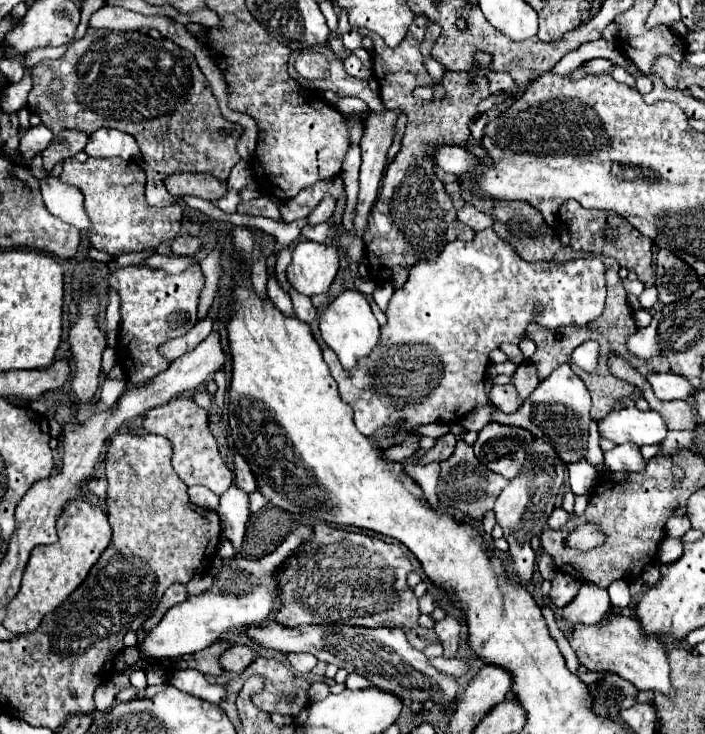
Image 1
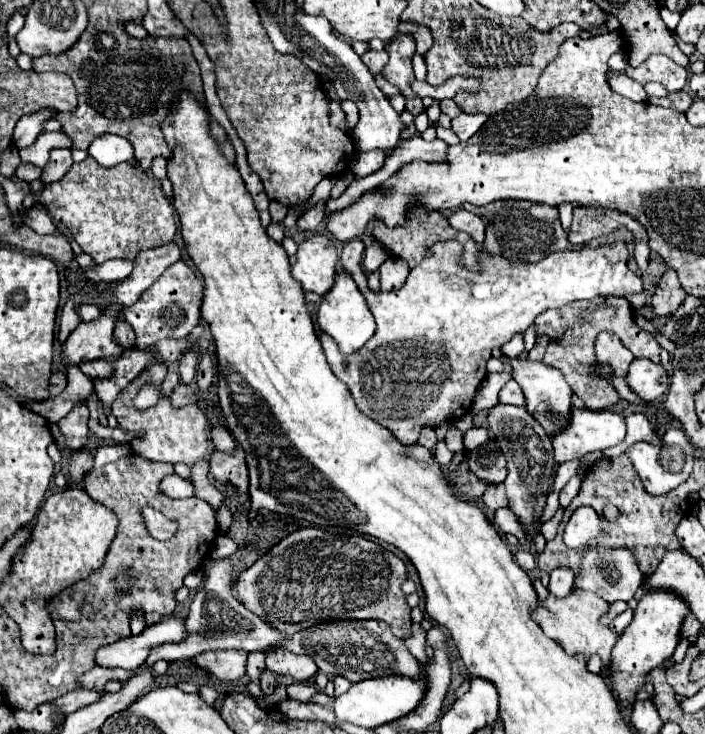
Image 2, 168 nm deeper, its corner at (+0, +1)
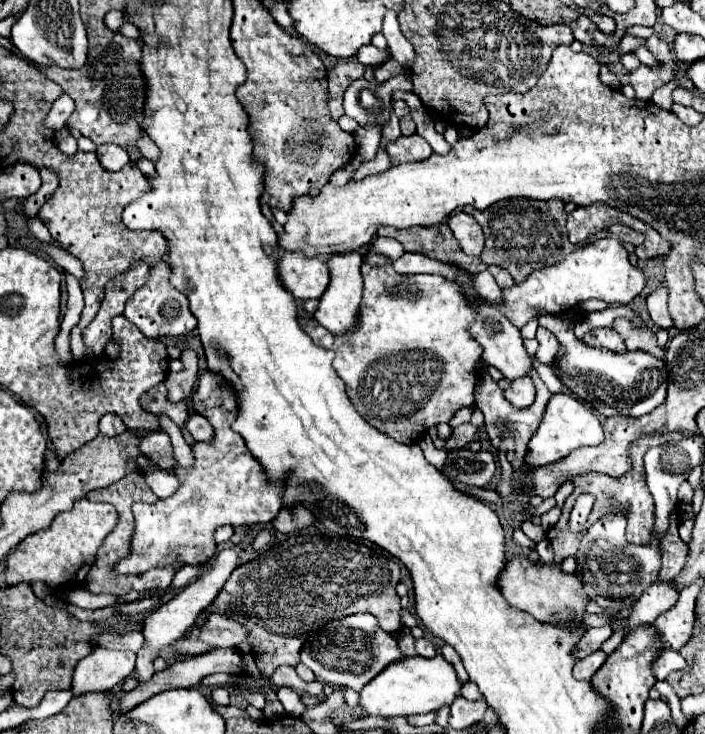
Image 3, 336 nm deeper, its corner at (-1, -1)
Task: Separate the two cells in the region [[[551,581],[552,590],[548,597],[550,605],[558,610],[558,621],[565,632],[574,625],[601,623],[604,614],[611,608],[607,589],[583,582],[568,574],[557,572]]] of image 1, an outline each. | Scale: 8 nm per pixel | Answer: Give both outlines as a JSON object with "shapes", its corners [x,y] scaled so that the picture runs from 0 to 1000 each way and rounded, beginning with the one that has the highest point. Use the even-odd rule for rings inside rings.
{"shapes":[[[[794,778],[790,781],[789,786],[782,792],[783,804],[780,804],[777,816],[780,824],[794,832],[800,826],[806,826],[806,822],[811,820],[813,815],[817,815],[827,792]]],[[[827,793],[817,815],[791,834],[791,846],[799,858],[807,861],[814,851],[852,849],[865,828],[867,817],[861,802]]]]}

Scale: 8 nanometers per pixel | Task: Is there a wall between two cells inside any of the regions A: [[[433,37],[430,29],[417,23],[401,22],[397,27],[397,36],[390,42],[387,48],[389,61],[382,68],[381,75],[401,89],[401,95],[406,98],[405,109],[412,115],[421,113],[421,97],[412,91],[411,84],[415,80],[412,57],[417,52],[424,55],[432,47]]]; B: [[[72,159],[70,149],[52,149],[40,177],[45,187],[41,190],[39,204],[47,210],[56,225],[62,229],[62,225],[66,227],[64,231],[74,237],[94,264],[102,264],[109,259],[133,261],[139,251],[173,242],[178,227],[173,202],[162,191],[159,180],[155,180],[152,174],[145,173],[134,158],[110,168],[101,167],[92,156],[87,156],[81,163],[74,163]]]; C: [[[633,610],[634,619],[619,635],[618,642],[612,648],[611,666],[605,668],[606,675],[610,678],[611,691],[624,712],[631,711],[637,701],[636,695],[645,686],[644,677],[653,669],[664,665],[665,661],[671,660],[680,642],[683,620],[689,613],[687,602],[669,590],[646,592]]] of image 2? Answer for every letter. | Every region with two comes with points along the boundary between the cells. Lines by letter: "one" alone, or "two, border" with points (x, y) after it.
A: two, border (397, 34), (409, 34), (413, 38), (416, 51)
B: two, border (74, 163), (57, 181), (45, 186)
C: one

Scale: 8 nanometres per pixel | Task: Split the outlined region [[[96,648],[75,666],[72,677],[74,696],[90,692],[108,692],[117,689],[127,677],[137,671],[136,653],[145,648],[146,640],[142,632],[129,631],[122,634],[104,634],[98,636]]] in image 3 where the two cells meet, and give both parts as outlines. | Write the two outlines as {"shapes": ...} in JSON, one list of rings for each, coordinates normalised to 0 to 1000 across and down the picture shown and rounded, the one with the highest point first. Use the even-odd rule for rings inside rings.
{"shapes":[[[[183,860],[173,864],[148,864],[139,866],[136,875],[136,883],[149,881],[152,884],[163,886],[183,886],[191,890],[199,884],[206,883],[207,872],[201,861]]],[[[135,883],[106,907],[102,922],[105,948],[166,939],[194,914],[193,890],[183,886]]]]}

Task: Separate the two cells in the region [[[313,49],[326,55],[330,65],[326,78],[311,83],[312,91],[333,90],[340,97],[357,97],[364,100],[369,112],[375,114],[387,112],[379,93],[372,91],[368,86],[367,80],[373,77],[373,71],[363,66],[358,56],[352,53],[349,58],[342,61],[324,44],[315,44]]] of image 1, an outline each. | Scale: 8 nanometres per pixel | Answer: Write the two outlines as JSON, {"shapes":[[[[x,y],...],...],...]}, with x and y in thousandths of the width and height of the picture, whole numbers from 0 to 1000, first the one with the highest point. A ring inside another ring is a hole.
{"shapes":[[[[447,60],[444,67],[462,75],[468,89],[467,101],[462,106],[441,113],[440,121],[443,124],[448,123],[457,125],[472,123],[482,132],[506,132],[516,136],[523,153],[532,155],[545,155],[549,153],[538,127],[526,123],[522,117],[522,110],[495,104],[489,97],[487,83],[474,76],[472,68],[468,68],[468,65],[460,60]]],[[[498,74],[496,78],[487,82],[487,89],[489,97],[495,101],[495,104],[501,104],[505,106],[522,109],[525,105],[529,105],[529,97],[519,93],[513,89],[513,83],[504,74]]]]}

